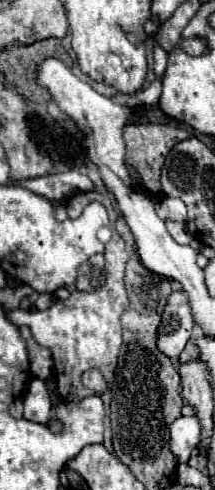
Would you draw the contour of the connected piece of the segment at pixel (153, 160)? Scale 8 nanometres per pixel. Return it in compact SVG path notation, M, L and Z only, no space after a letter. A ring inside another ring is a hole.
M127 125L123 129L123 139L125 139L125 161L139 173L141 183L145 185L145 189L151 195L159 195L161 193L161 185L159 185L159 173L163 167L163 161L169 153L169 149L177 143L189 137L187 127L183 125Z

